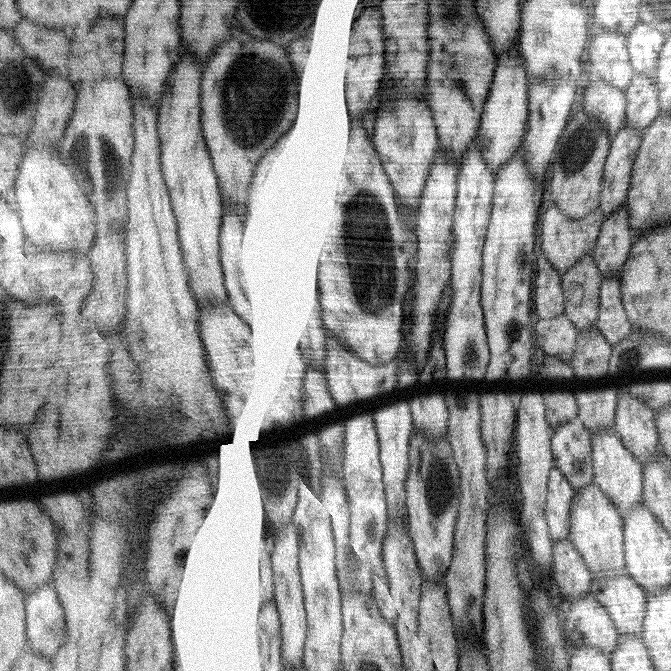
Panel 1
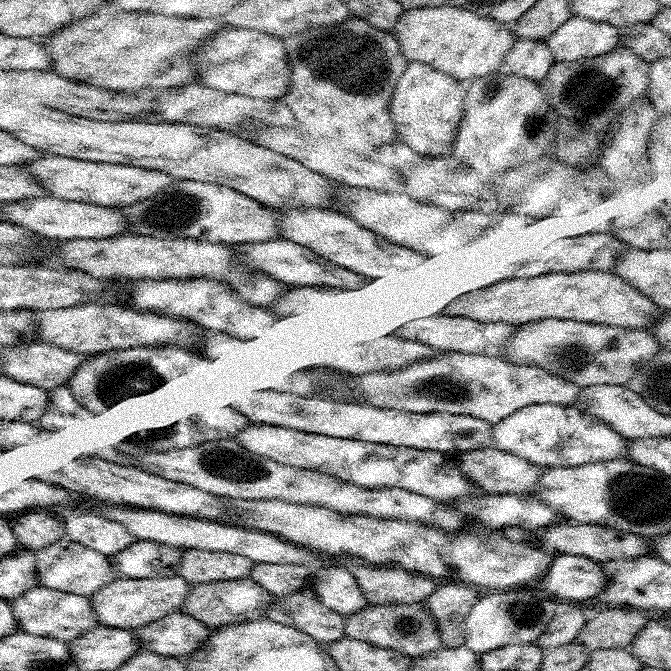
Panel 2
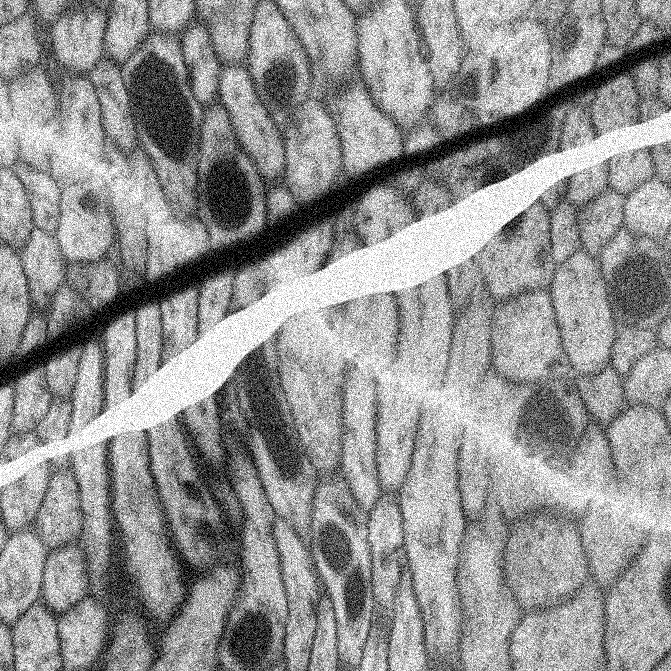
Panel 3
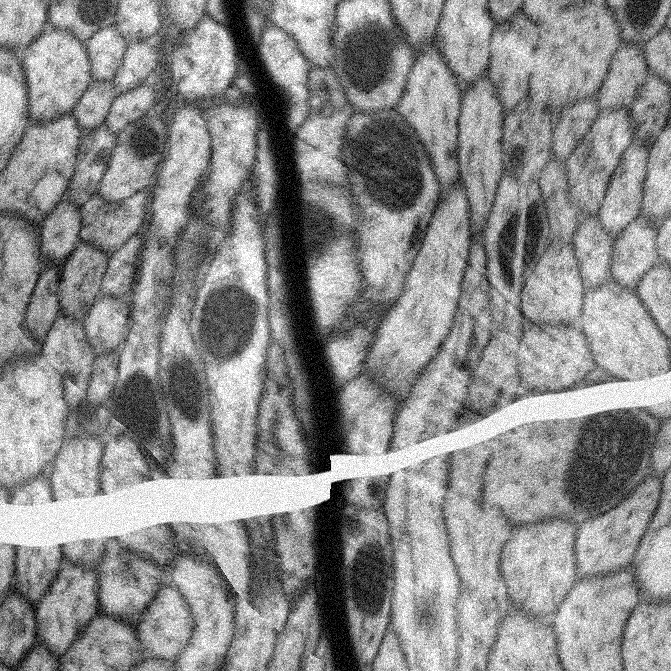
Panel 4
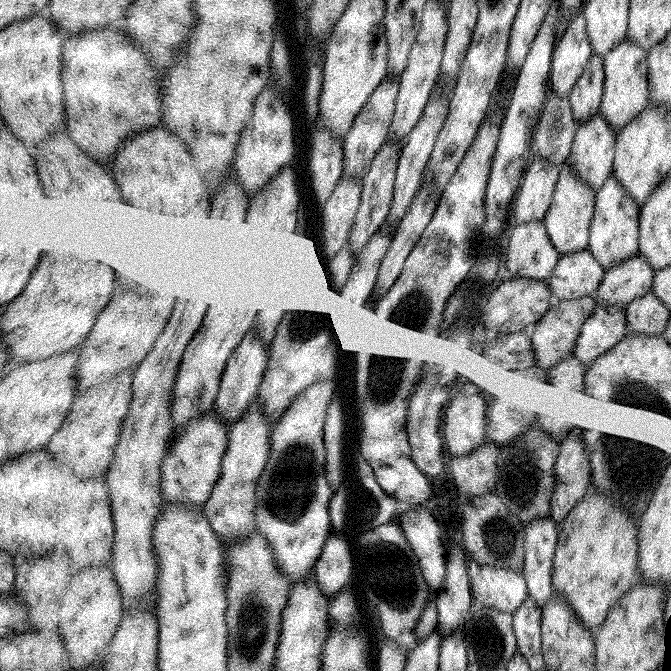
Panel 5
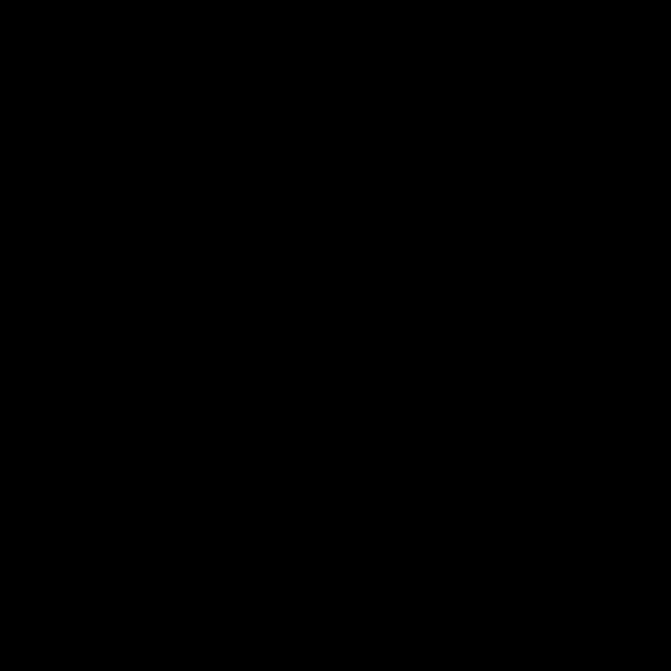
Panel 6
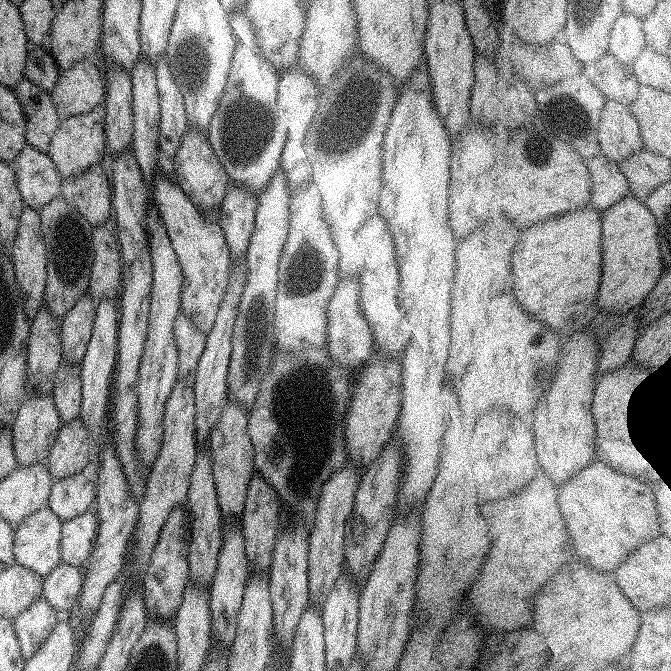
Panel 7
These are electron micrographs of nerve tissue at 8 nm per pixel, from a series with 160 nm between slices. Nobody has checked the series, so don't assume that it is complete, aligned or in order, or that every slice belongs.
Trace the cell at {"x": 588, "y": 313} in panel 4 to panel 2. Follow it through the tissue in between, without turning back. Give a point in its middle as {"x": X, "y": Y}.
{"x": 465, "y": 44}

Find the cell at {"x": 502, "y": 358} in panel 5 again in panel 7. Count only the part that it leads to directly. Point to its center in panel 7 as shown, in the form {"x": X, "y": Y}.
{"x": 66, "y": 388}

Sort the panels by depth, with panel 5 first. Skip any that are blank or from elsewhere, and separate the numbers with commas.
5, 7, 3, 2, 1, 4

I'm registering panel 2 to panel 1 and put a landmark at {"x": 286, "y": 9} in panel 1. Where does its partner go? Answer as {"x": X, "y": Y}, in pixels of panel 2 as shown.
{"x": 643, "y": 385}

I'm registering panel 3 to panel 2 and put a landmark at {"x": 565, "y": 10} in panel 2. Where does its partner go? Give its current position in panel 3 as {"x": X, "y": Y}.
{"x": 609, "y": 216}

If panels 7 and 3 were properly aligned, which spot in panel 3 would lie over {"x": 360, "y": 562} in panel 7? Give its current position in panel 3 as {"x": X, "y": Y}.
{"x": 409, "y": 632}

